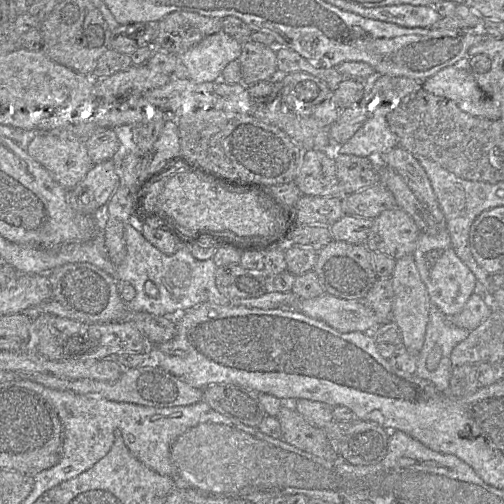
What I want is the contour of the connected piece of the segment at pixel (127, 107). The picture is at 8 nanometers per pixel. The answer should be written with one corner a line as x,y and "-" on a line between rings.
136,97
121,102
99,102
91,120
98,129
119,129
122,126
134,126
150,121
157,108

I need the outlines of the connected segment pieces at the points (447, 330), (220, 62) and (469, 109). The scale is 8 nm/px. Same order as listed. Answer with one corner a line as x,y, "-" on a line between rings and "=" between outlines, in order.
431,304
423,347
417,354
415,375
430,381
442,392
448,392
454,368
451,352
465,340
470,331
454,325
=
220,31
201,40
197,45
178,55
179,62
185,66
188,79
193,84
214,83
222,78
225,67
232,61
238,60
241,55
242,44
=
465,59
437,72
426,79
421,87
435,96
457,102
460,109
470,115
500,120
498,104
480,89

